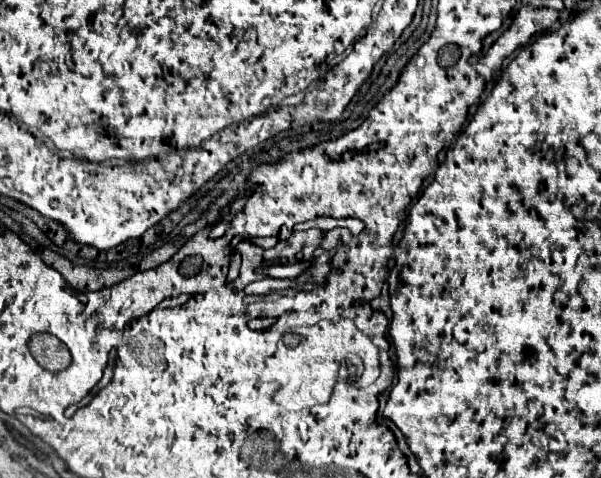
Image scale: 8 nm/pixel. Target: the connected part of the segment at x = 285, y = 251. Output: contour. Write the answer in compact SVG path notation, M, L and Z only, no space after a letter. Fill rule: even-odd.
M315 228L309 229L308 231L296 231L291 235L289 240L281 242L272 248L272 250L266 252L266 254L268 254L268 262L274 262L276 258L278 258L280 262L286 262L289 259L294 259L296 261L305 260L306 257L303 255L303 249L308 246L308 240L315 242L320 237L320 231ZM301 240L307 240L306 246L305 242L299 246Z

